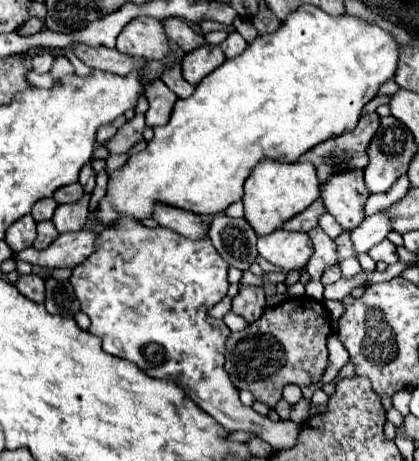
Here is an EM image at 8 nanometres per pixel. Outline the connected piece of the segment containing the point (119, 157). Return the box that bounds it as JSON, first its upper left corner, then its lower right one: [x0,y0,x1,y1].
[107,154,127,174]

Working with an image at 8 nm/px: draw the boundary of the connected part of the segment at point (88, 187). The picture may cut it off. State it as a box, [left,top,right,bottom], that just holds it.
[79,166,95,194]

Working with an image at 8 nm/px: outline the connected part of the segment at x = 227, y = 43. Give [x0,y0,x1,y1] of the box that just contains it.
[219,32,247,58]

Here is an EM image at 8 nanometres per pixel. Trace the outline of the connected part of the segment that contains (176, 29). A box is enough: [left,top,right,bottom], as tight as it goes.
[161,18,205,52]

